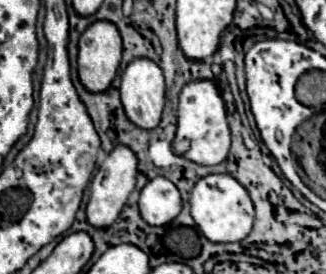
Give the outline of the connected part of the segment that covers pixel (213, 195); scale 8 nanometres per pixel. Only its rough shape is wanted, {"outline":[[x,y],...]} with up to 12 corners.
{"outline":[[229,173],[201,177],[191,215],[213,243],[243,241],[253,201]]}

